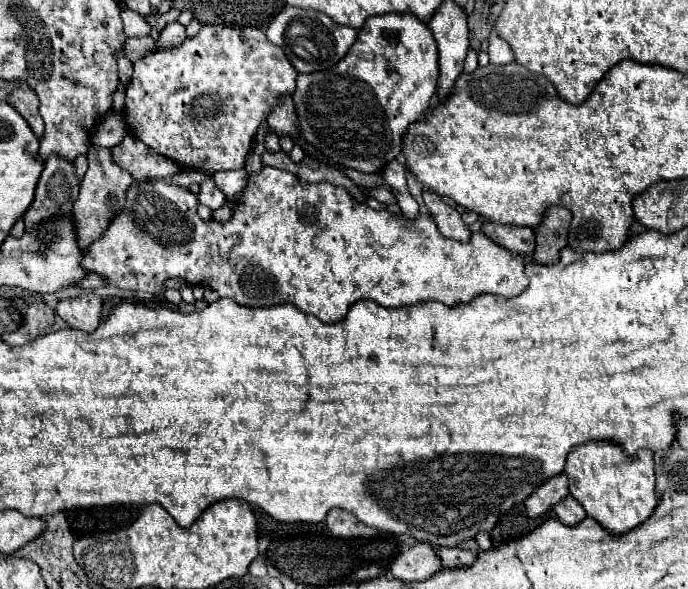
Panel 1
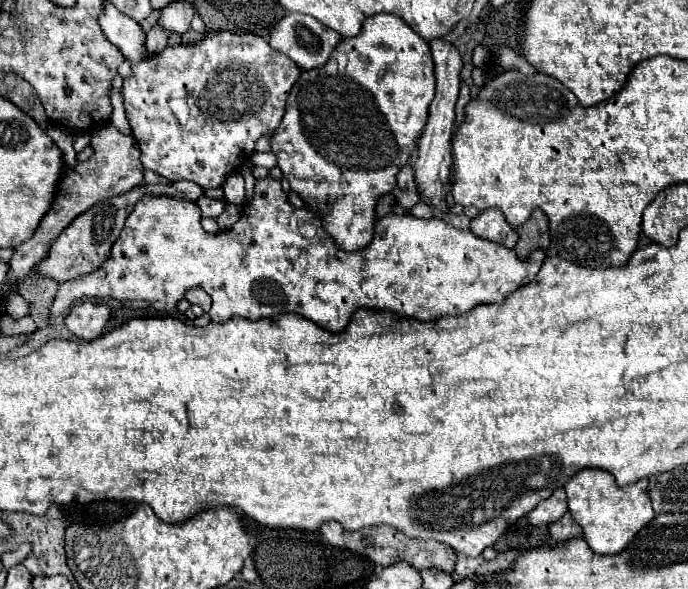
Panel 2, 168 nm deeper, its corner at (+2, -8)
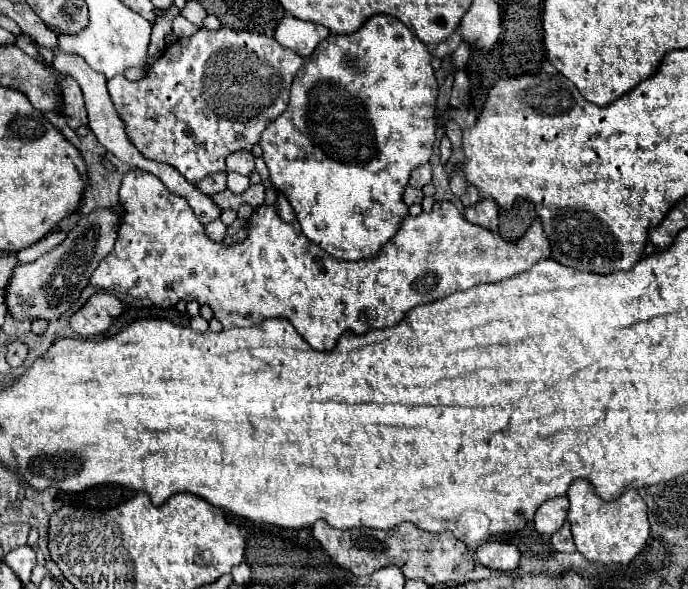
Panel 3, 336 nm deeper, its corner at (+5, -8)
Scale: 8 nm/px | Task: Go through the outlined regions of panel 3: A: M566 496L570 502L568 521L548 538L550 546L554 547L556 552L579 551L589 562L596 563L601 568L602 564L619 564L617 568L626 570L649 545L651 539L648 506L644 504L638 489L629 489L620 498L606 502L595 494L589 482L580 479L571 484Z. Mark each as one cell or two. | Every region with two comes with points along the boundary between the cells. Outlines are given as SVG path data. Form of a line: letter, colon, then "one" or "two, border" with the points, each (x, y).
A: two, border (568, 521), (572, 536), (576, 550)

